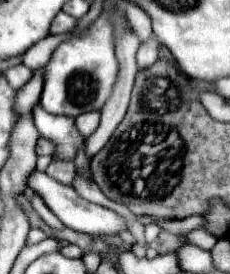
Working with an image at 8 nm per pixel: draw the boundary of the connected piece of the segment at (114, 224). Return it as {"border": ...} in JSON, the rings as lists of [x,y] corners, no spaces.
{"border":[[[32,170],[32,174],[26,178],[26,188],[30,188],[36,196],[40,196],[44,200],[44,204],[62,220],[64,226],[76,230],[76,232],[84,232],[84,234],[120,234],[122,230],[126,230],[126,222],[120,214],[98,206],[94,202],[86,202],[80,194],[76,194],[76,190],[72,186],[66,186],[62,182],[56,182],[54,178],[50,178],[46,172],[40,170]]]}

